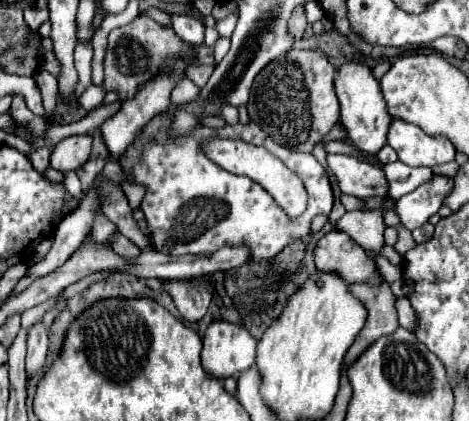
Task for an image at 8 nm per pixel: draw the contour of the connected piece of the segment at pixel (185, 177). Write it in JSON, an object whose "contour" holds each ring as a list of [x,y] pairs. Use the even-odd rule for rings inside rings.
{"contour":[[[167,115],[153,117],[143,129],[143,133],[135,139],[135,143],[127,149],[127,153],[119,157],[123,169],[129,171],[137,183],[147,185],[147,193],[141,201],[141,211],[145,213],[145,219],[149,223],[149,237],[157,251],[167,255],[199,255],[213,253],[225,245],[247,243],[253,253],[251,261],[267,261],[275,257],[289,241],[305,237],[315,215],[331,213],[331,181],[325,167],[311,153],[299,153],[277,145],[255,123],[239,123],[235,127],[227,125],[223,129],[199,127],[185,139],[167,139],[169,123],[171,117]],[[211,137],[235,137],[251,145],[261,145],[273,155],[277,155],[303,181],[309,195],[307,211],[299,219],[289,221],[285,211],[273,201],[273,197],[263,187],[259,187],[259,183],[243,175],[227,173],[217,163],[207,159],[201,145],[205,139]]]}

